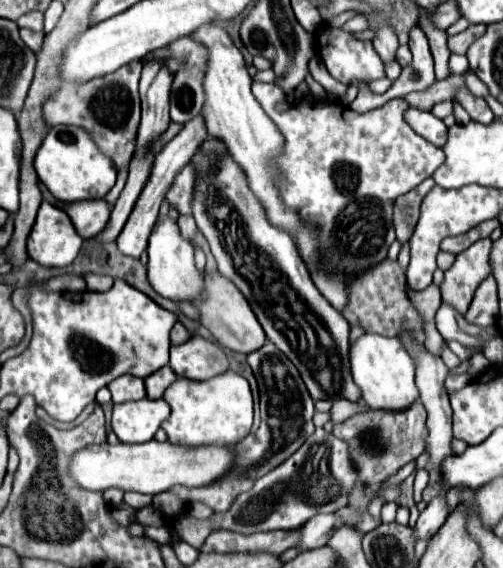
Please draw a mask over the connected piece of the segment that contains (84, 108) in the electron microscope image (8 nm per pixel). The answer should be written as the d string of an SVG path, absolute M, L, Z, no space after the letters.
M140 61L128 63L104 77L90 79L86 83L74 85L66 83L52 99L44 103L44 119L52 125L74 125L90 133L96 147L114 163L118 169L118 181L104 197L110 207L114 207L118 195L124 189L128 177L128 163L136 147L136 131L140 123L140 97L138 97L138 79L140 79Z

